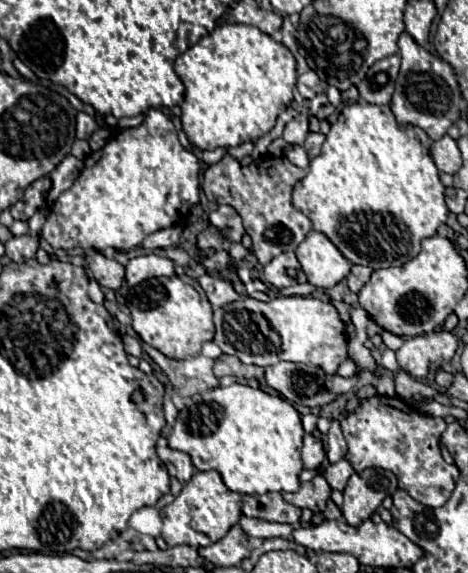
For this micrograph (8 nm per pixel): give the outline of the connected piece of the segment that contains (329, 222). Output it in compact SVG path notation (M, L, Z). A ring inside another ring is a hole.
M353 103L345 105L337 123L331 125L321 153L311 159L307 175L293 187L293 205L305 213L313 229L327 239L353 265L385 269L405 265L417 257L421 239L433 237L437 227L447 221L445 187L429 153L431 139L415 125L399 125L387 105Z

